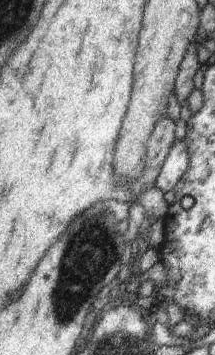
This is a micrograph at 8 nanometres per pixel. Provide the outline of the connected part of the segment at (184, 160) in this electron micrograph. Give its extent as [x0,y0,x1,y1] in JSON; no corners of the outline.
[155,140,189,194]

